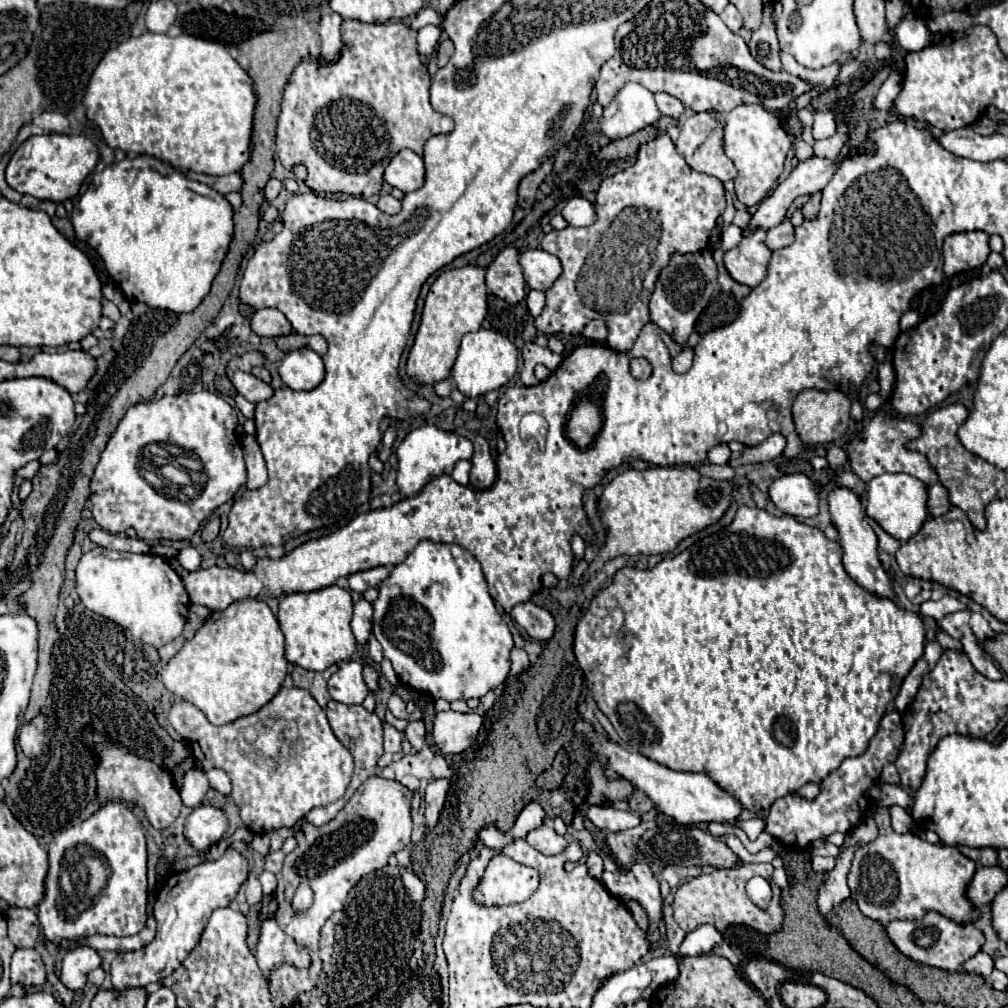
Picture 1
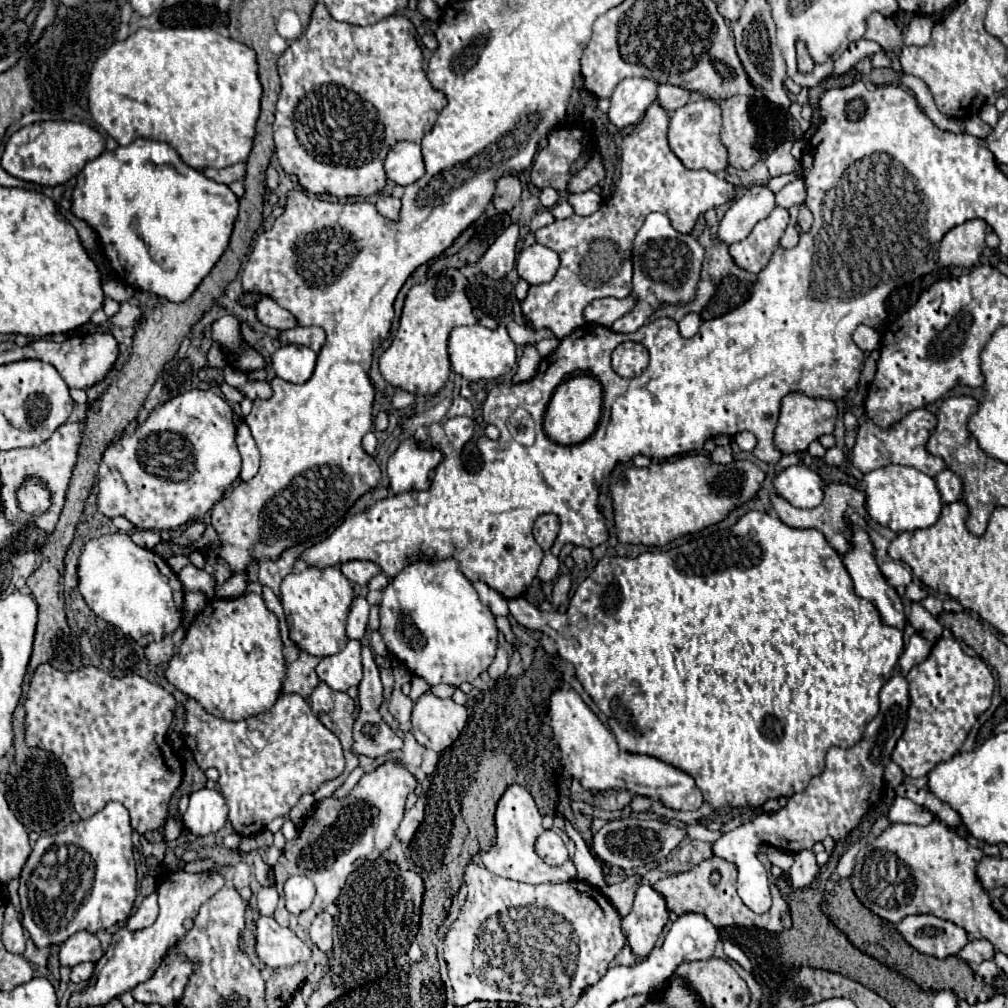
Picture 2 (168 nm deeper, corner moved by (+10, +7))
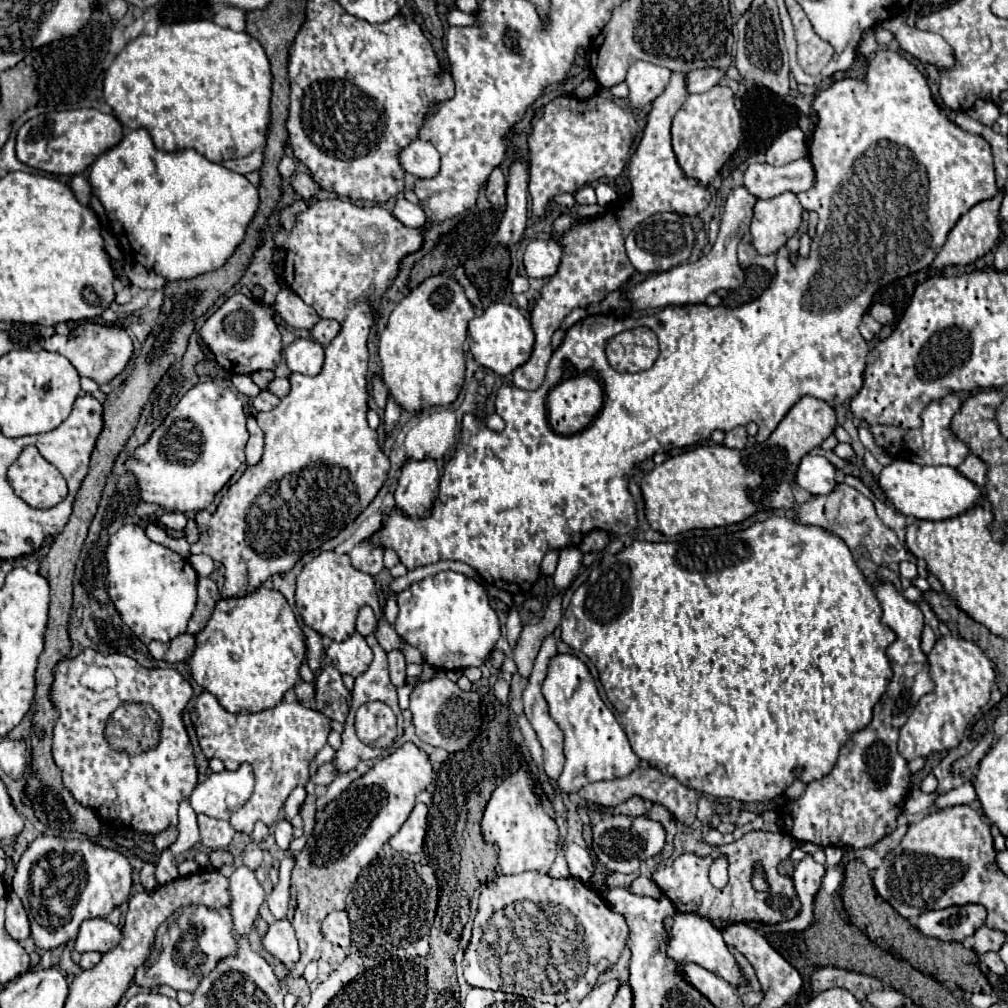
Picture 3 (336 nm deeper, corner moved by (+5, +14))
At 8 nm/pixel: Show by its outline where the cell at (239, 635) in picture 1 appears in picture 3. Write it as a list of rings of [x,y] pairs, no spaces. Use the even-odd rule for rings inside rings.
[[[259,587],[257,591],[245,597],[221,599],[215,605],[209,623],[201,633],[195,635],[195,639],[197,639],[197,649],[189,659],[189,673],[205,691],[213,693],[217,701],[231,713],[255,713],[255,711],[271,709],[279,701],[283,701],[283,695],[289,689],[293,689],[301,679],[299,669],[305,663],[305,653],[307,653],[305,635],[287,599],[277,589]]]

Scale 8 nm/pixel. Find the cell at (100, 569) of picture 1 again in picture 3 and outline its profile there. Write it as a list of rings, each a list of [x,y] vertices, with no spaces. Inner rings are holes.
[[[137,523],[123,525],[109,541],[109,547],[105,549],[105,559],[109,565],[107,575],[107,593],[115,603],[115,609],[121,613],[121,619],[127,623],[127,627],[147,645],[151,641],[171,641],[179,633],[185,633],[187,621],[193,615],[195,603],[197,603],[197,573],[191,567],[191,563],[177,555],[175,551],[151,541],[145,535],[145,529]]]

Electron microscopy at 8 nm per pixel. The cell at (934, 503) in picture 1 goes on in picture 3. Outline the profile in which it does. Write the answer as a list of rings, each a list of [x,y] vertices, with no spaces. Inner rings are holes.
[[[969,453],[969,457],[957,467],[967,479],[971,479],[973,483],[977,483],[979,487],[983,487],[987,483],[987,465],[981,457]]]

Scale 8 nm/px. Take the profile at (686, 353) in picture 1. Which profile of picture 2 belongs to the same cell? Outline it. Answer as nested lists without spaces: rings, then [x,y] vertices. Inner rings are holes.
[[[686,314],[686,316],[680,320],[680,324],[678,324],[680,334],[682,334],[684,338],[692,338],[692,336],[698,332],[698,326],[700,326],[700,316],[698,316],[698,314]]]

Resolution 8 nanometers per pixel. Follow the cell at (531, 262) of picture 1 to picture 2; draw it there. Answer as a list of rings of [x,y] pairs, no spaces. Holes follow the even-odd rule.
[[[532,244],[524,248],[516,260],[516,270],[520,278],[526,280],[528,284],[550,282],[558,266],[560,266],[558,254],[542,244]]]

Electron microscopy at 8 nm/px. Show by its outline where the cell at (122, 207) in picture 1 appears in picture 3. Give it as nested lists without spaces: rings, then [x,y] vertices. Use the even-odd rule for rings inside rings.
[[[143,127],[131,131],[117,147],[101,155],[89,169],[89,181],[109,215],[123,251],[145,269],[155,269],[155,273],[163,275],[167,281],[193,279],[219,269],[237,249],[239,241],[243,241],[245,229],[259,209],[257,187],[251,185],[245,175],[209,161],[195,149],[177,153],[159,151]]]

